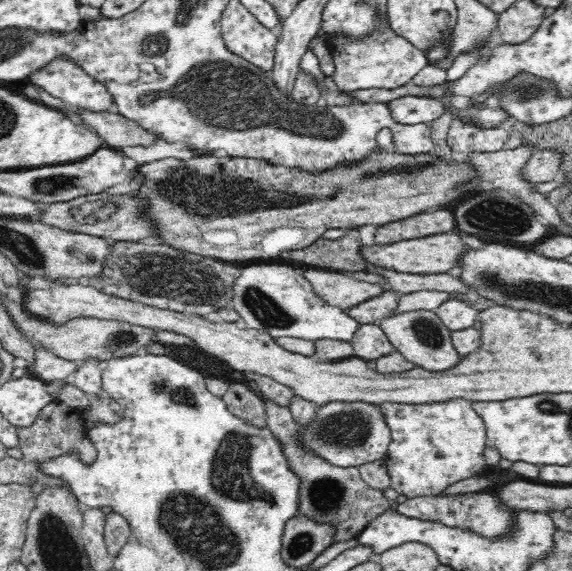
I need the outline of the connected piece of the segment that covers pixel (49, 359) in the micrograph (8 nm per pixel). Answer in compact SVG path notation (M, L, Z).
M36 348L36 351L35 372L39 374L38 379L47 385L59 380L71 380L72 375L79 371L77 362L60 359L42 348Z

